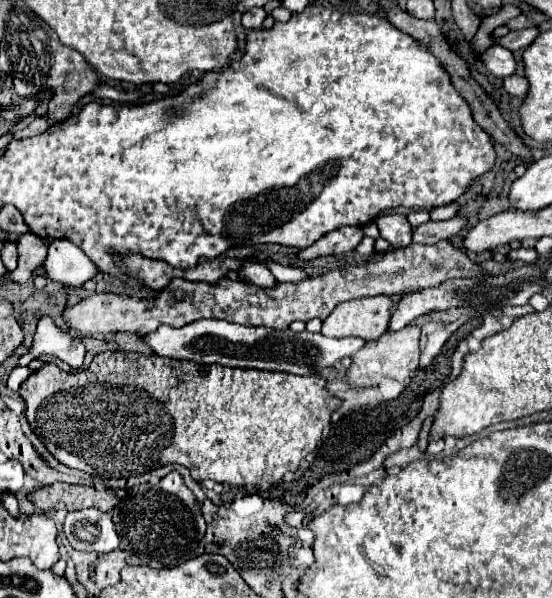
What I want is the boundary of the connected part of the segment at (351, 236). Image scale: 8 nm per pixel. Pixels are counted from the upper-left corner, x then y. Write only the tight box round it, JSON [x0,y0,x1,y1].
[298,226,364,260]

